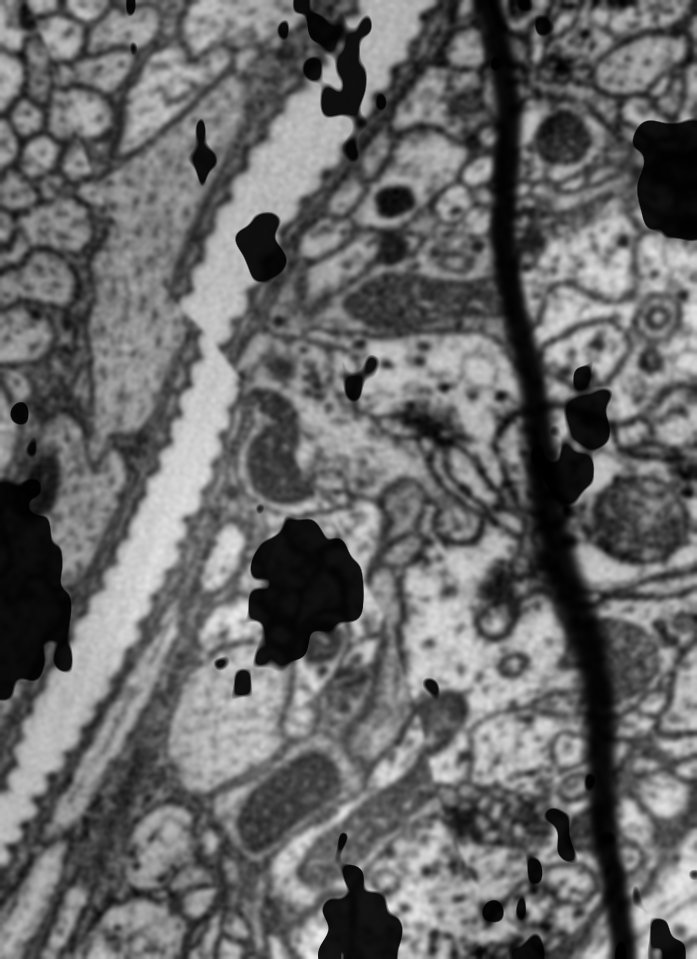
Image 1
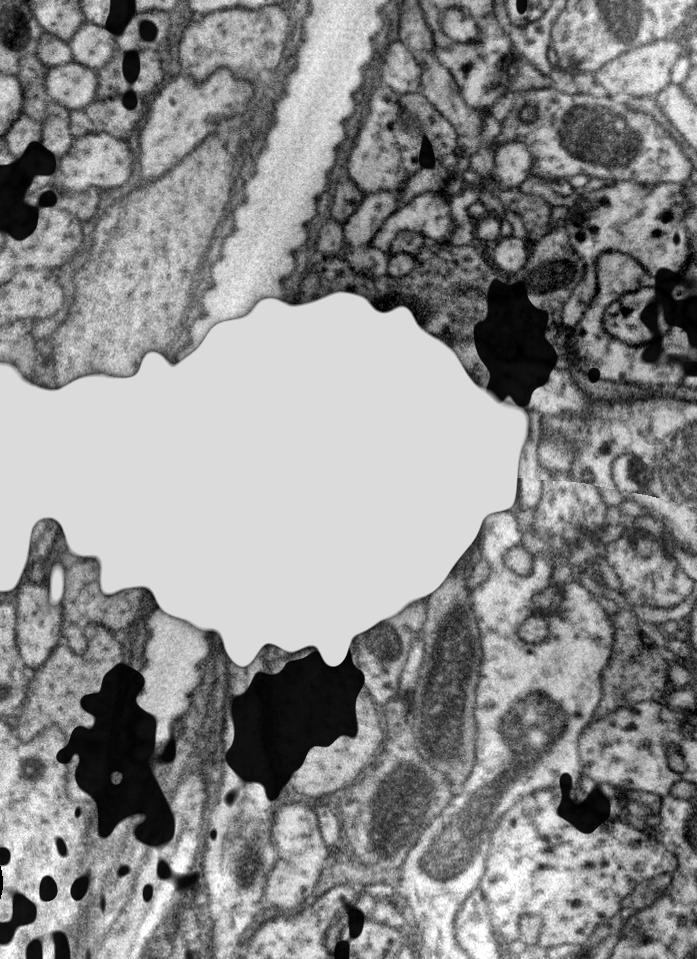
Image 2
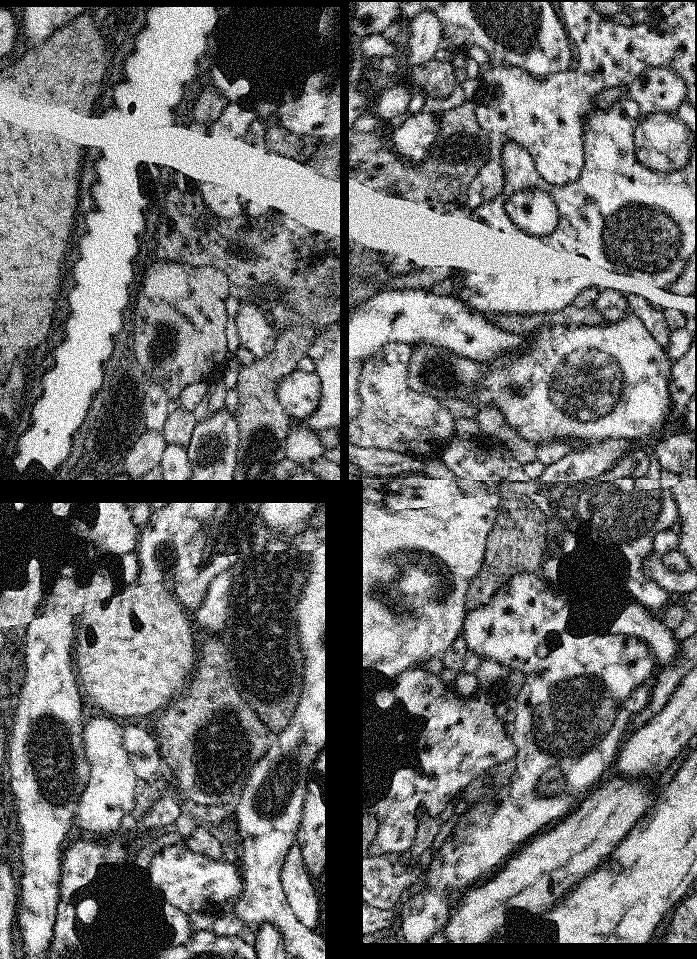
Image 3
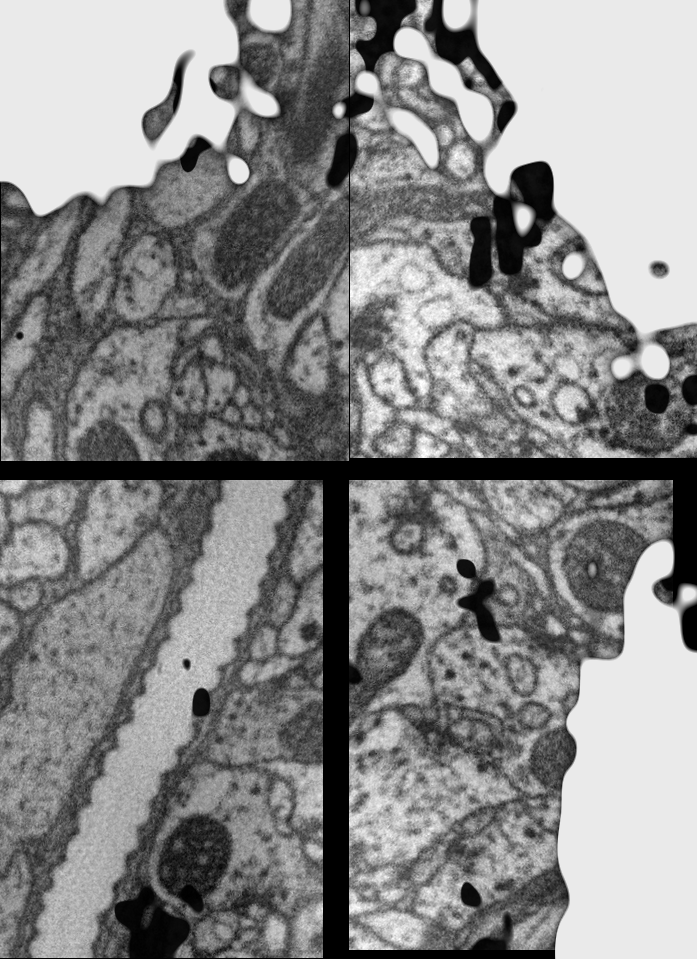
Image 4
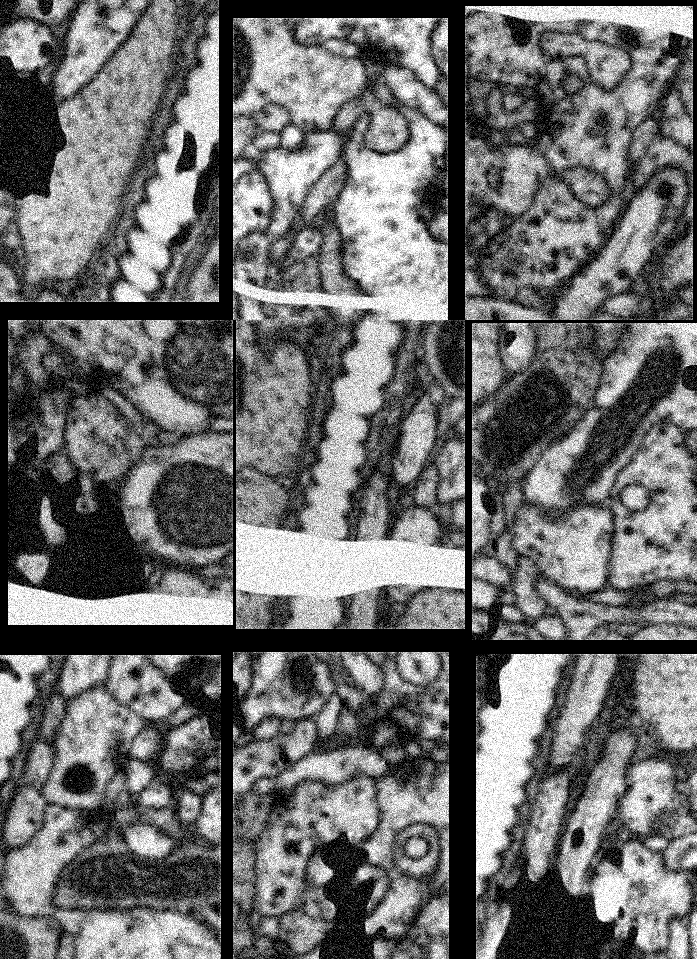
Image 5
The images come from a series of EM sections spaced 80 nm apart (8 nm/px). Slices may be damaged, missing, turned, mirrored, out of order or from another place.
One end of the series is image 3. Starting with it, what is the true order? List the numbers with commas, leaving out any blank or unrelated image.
3, 2, 4, 1, 5

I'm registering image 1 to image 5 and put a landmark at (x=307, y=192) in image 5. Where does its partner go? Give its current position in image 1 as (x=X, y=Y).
(x=368, y=557)

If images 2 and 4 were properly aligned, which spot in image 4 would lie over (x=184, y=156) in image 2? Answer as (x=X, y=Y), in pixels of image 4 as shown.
(x=127, y=556)

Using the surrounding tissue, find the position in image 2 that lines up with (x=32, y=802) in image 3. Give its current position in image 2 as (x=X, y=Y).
(x=221, y=894)

